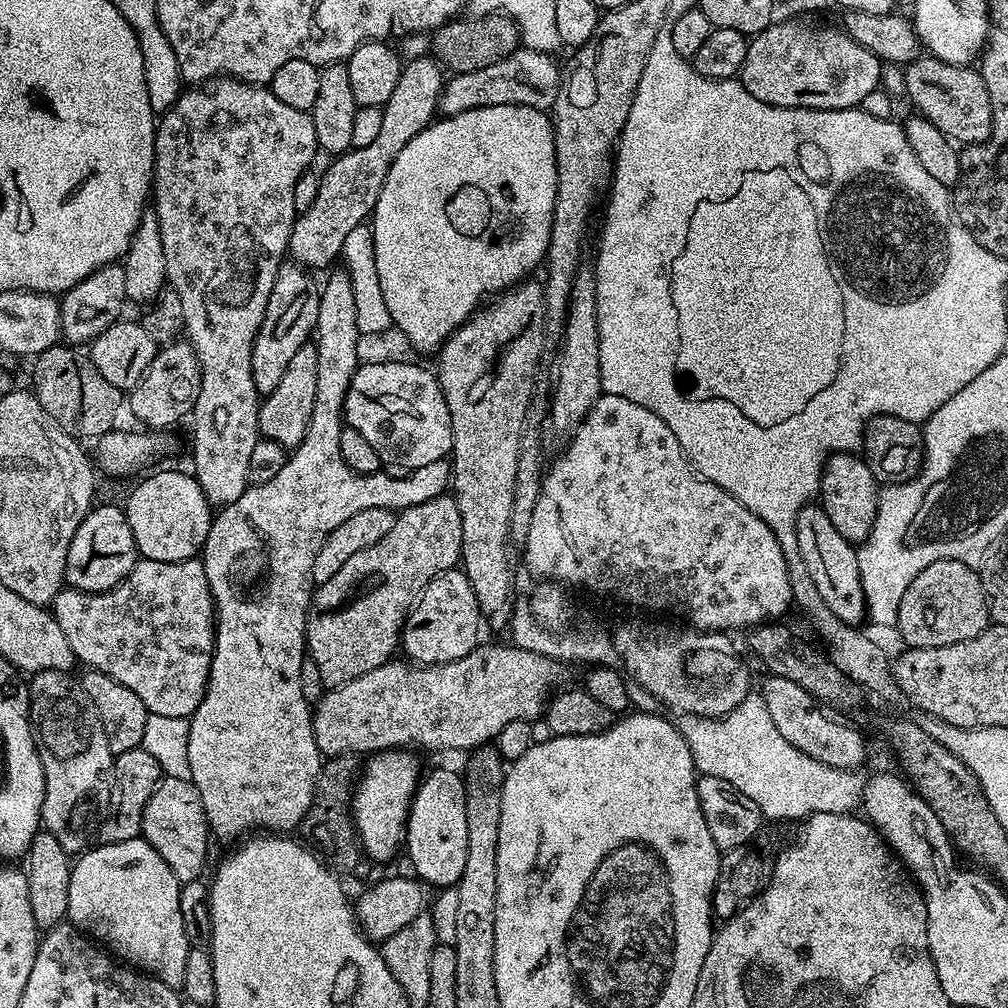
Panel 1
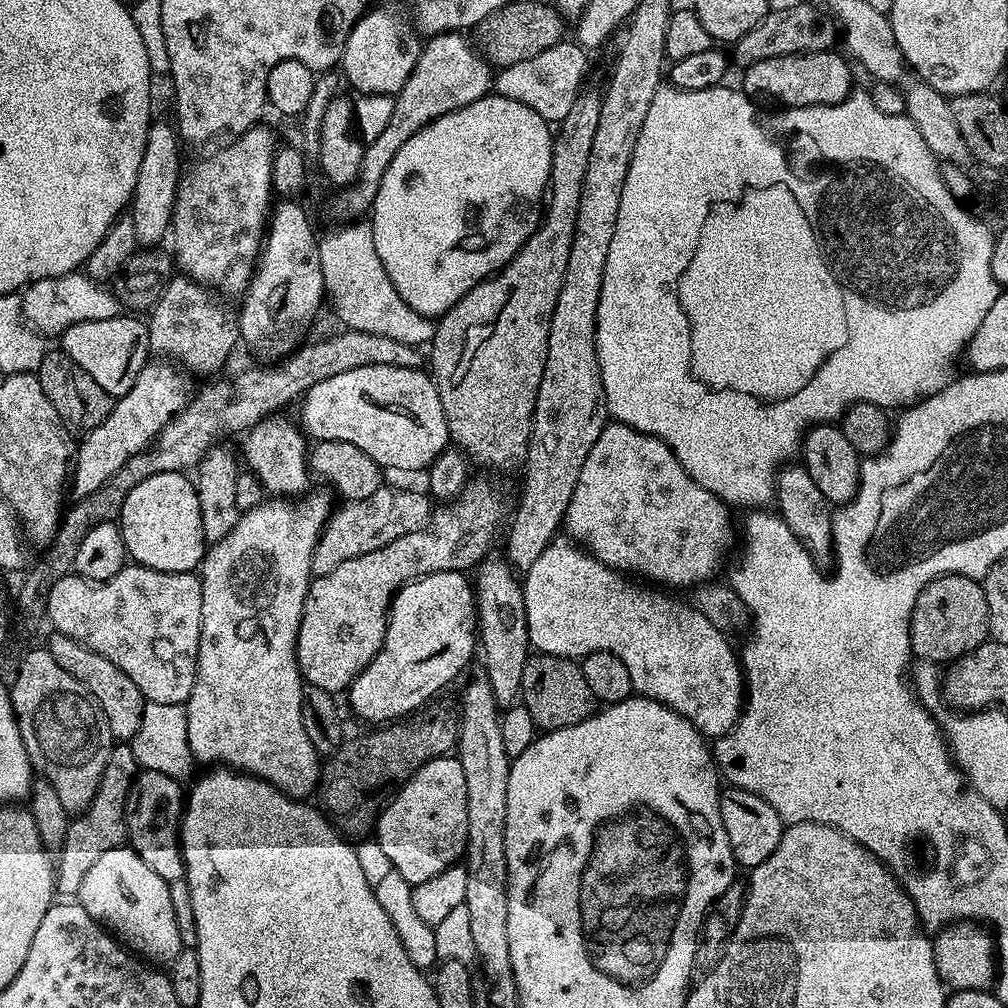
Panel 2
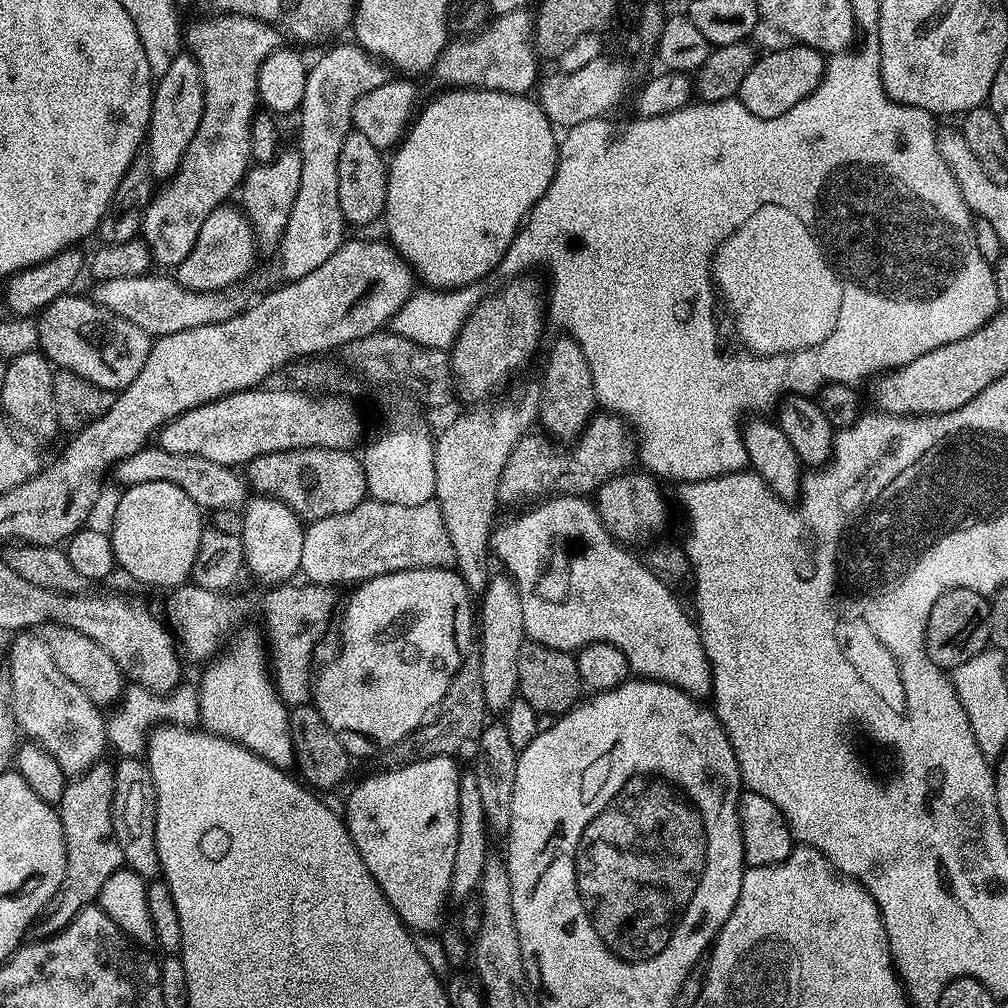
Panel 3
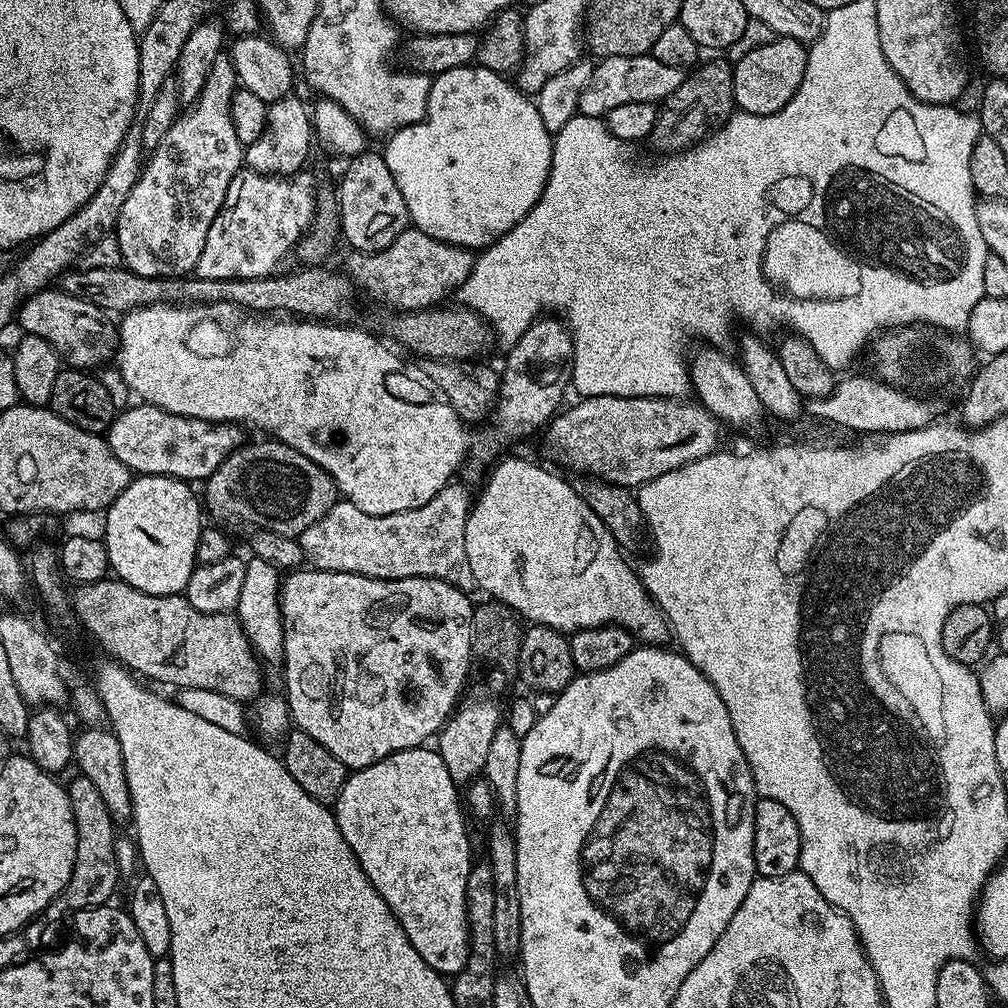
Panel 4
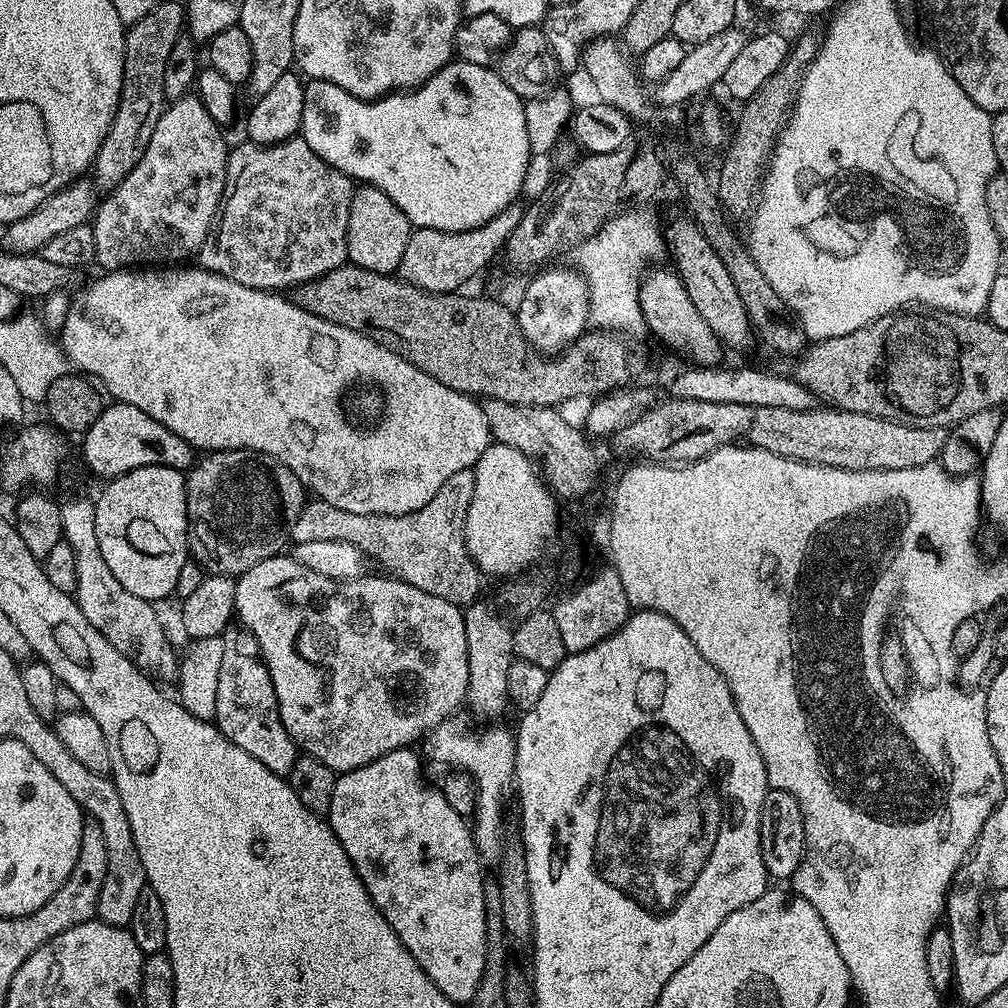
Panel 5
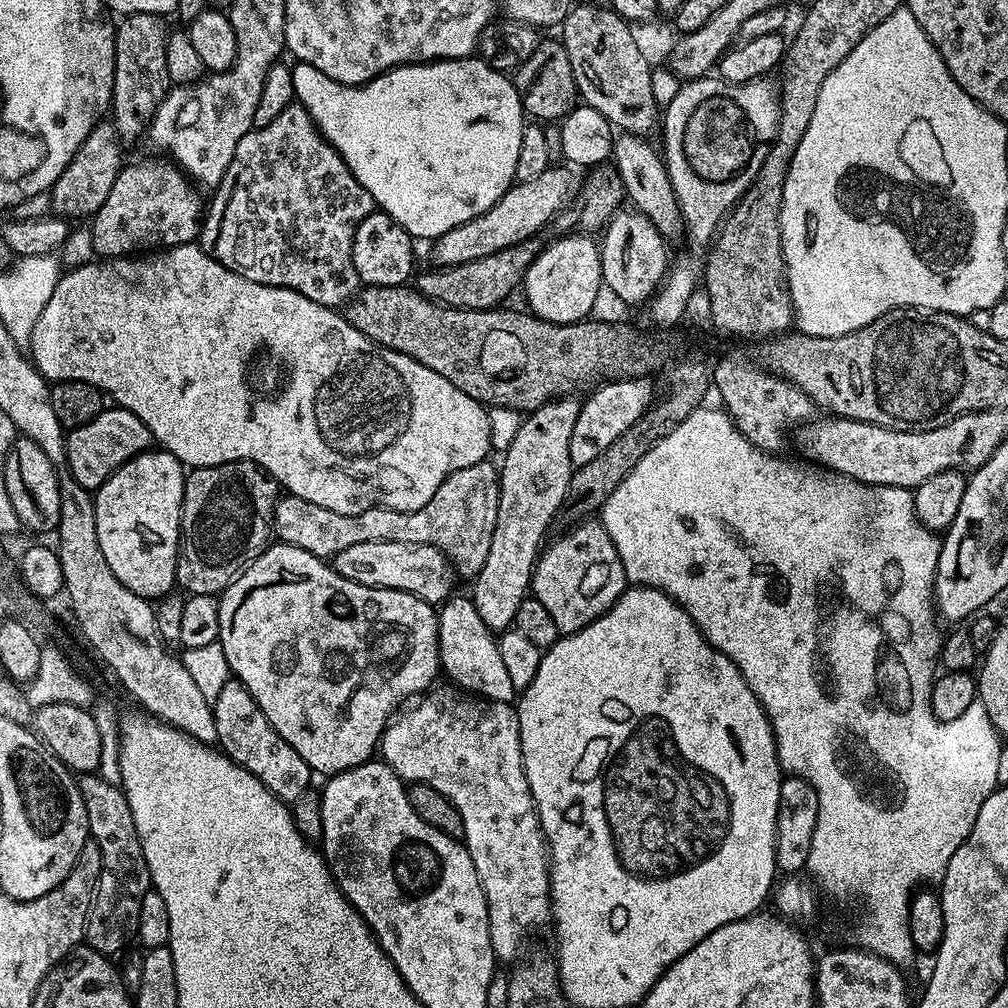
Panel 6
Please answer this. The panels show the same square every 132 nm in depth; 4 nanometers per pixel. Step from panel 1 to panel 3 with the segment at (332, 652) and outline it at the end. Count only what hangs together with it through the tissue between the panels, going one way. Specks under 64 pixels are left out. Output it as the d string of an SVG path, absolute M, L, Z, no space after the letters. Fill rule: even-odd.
M593 415L583 432L571 441L570 447L561 446L543 431L533 430L520 439L514 450L510 450L510 458L506 458L506 466L498 482L498 500L504 505L535 501L553 494L587 497L608 480L629 471L637 460L638 441L631 427L618 416ZM289 582L273 587L271 591L269 591L272 593L270 593L269 596L266 597L264 600L264 628L266 631L268 631L268 636L266 635L266 640L267 643L270 645L270 668L271 671L274 673L274 683L276 686L277 693L280 699L283 700L284 703L289 706L309 703L310 697L313 695L314 692L314 667L312 668L312 655L315 654L316 647L318 647L320 644L320 639L322 639L323 636L327 634L328 627L330 627L331 624L333 627L334 617L337 615L338 612L338 600L336 604L337 589L335 587L326 584L309 584L307 582L299 582L300 584L296 583L297 582Z

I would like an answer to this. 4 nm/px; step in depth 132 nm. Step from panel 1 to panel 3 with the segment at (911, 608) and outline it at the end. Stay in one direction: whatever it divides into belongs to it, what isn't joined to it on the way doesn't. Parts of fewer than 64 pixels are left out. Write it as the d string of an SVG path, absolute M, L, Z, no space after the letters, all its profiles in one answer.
M969 588L946 590L946 594L942 594L938 602L934 602L934 610L930 610L930 618L926 622L926 654L930 654L930 662L942 669L951 670L962 666L962 662L974 658L989 647L989 634L989 597Z

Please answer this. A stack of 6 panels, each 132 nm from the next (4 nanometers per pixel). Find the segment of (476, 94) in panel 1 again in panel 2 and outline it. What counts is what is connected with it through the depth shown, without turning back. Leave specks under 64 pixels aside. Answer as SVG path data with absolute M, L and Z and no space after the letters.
M565 38L550 46L550 50L534 54L534 58L525 58L523 62L514 62L514 66L499 69L494 76L495 95L522 102L522 106L530 106L530 110L534 110L534 114L544 120L561 122L569 114L581 89L585 87L584 75L588 72L588 56L589 53L579 44Z

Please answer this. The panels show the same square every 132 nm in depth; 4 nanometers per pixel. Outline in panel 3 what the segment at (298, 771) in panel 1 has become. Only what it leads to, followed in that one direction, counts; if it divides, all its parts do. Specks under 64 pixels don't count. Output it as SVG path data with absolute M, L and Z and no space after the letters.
M243 632L233 635L227 641L223 651L205 667L209 668L200 676L199 723L203 731L249 748L274 767L291 769L295 748L289 728L289 705L277 693L265 641Z

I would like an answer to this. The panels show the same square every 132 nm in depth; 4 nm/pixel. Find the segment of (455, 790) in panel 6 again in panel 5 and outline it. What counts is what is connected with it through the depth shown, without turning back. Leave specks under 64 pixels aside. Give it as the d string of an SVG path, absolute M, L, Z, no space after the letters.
M449 718L442 721L431 732L423 737L423 755L433 760L436 764L448 764L449 769L468 772L472 776L472 781L476 784L476 811L474 813L474 835L476 838L476 848L485 861L499 861L502 855L502 833L505 831L504 825L504 803L508 800L508 795L513 795L514 781L516 779L516 737L511 731L504 728L470 728L466 721Z

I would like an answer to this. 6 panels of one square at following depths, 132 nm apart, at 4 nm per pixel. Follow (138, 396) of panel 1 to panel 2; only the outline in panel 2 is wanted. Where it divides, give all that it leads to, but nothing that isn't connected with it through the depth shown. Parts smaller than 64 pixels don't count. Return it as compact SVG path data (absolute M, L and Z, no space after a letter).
M173 275L162 290L162 298L151 308L149 316L152 317L147 317L146 320L149 349L155 355L156 352L160 355L157 357L175 362L189 373L197 372L200 376L208 376L211 372L218 371L238 345L240 329L237 317L233 313L231 316L219 304L221 301L212 300L212 296L209 289L190 277Z

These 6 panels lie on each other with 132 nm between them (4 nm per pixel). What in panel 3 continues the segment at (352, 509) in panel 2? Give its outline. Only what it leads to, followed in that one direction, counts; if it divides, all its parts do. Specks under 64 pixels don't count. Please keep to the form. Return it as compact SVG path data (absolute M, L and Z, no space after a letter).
M366 498L354 506L354 510L346 510L346 514L314 520L305 527L299 575L309 584L352 586L387 572L401 572L407 568L452 568L455 562L454 546L450 546L450 534L446 534L446 522L442 522L439 504L429 502L418 506L398 506Z

